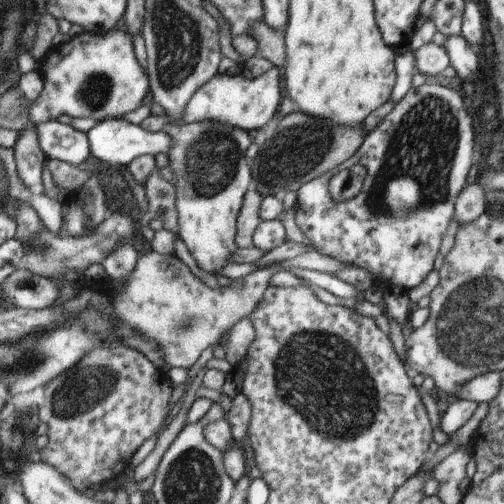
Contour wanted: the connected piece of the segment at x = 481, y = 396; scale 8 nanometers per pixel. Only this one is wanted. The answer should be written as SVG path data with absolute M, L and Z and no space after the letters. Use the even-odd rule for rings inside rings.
M499 371L486 372L462 386L458 394L454 394L460 400L472 400L472 402L489 404L500 393L500 380L502 374Z

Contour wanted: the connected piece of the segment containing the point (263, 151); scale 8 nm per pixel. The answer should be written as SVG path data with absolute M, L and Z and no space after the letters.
M298 111L282 116L277 132L253 156L252 165L256 168L254 178L258 194L281 198L288 192L298 192L304 184L341 167L362 146L366 136L361 124L350 128L334 124L332 120L325 118L306 116L304 112Z

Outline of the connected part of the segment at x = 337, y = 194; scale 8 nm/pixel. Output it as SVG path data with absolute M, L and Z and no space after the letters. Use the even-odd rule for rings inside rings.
M352 165L347 169L342 169L338 174L332 176L328 184L330 198L336 202L346 202L352 200L360 194L366 178L366 170L360 165Z

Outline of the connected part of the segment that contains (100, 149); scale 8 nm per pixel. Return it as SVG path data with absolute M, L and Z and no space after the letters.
M110 117L98 122L88 133L87 138L91 153L99 161L108 162L112 165L130 165L132 160L144 154L166 154L172 148L172 138L168 134L162 132L150 133L144 130L142 126L130 124L123 119Z

